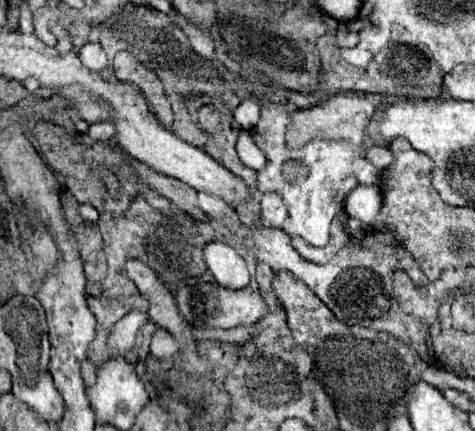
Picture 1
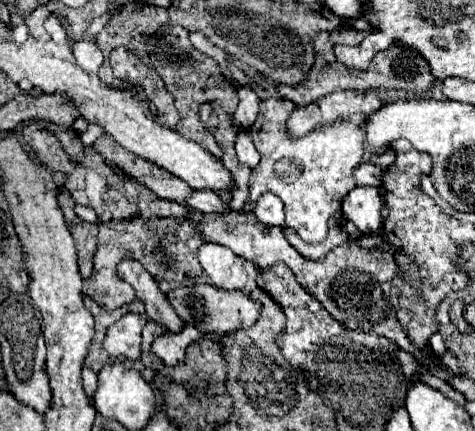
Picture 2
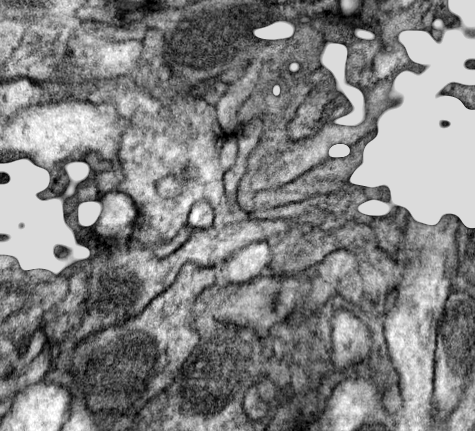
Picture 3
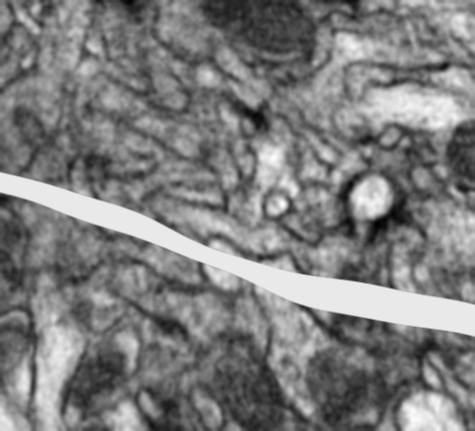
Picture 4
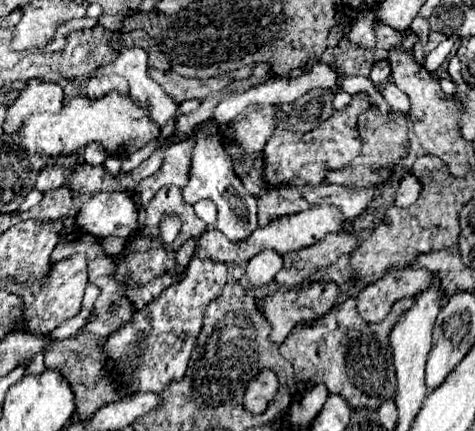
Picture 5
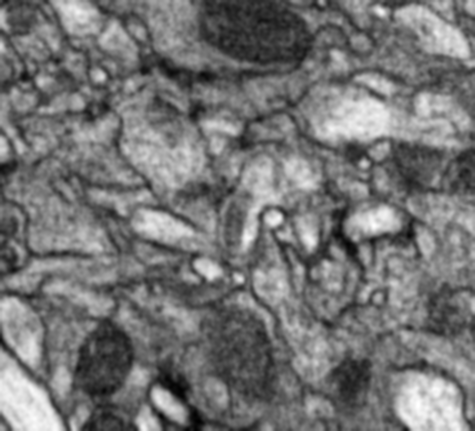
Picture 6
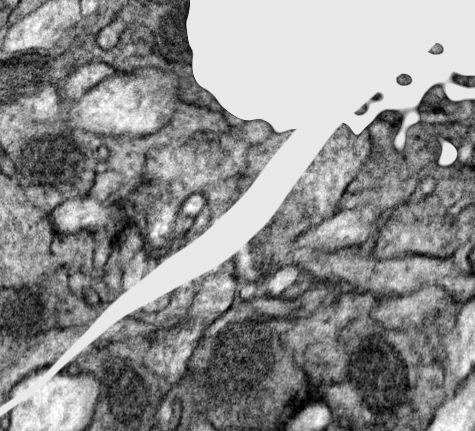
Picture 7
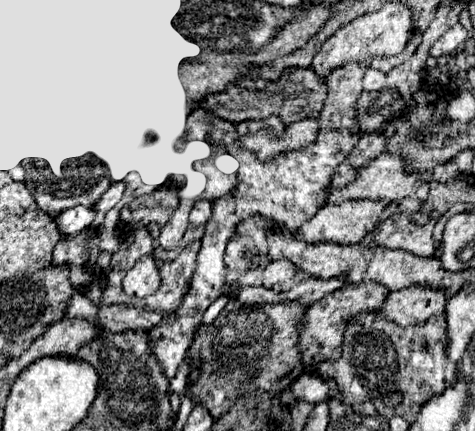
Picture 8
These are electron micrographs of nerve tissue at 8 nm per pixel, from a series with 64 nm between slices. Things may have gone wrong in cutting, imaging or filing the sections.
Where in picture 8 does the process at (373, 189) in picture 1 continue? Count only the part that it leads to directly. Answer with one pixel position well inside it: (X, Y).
(73, 222)

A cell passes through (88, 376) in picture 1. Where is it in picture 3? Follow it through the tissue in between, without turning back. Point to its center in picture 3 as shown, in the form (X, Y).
(392, 400)

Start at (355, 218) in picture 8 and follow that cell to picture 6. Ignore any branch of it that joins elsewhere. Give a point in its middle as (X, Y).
(155, 225)

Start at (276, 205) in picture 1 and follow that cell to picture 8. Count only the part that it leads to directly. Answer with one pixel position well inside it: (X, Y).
(202, 213)

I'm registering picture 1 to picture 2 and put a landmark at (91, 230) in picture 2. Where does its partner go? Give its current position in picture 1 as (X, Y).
(94, 229)

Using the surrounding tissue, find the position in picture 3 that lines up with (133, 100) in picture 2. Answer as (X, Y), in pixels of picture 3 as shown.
(337, 108)

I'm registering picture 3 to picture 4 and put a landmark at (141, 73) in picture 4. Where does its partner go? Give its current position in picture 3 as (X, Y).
(333, 100)

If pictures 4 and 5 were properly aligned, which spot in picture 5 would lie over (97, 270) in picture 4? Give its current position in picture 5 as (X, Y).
(389, 257)

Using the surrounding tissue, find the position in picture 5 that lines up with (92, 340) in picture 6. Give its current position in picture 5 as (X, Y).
(383, 343)

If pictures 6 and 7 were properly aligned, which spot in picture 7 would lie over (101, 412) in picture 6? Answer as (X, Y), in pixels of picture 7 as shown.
(381, 429)

